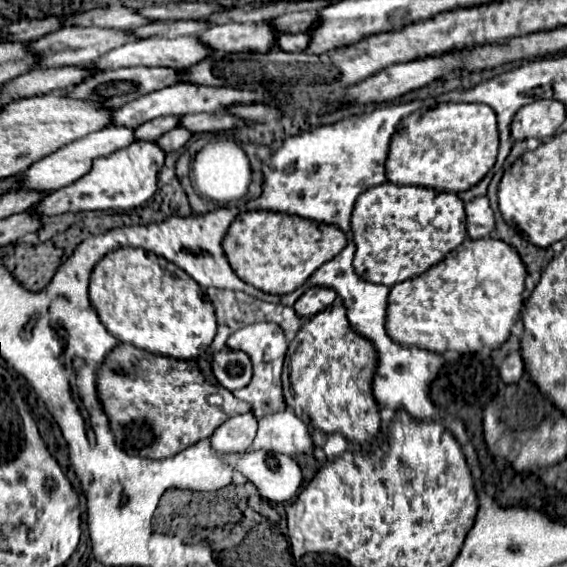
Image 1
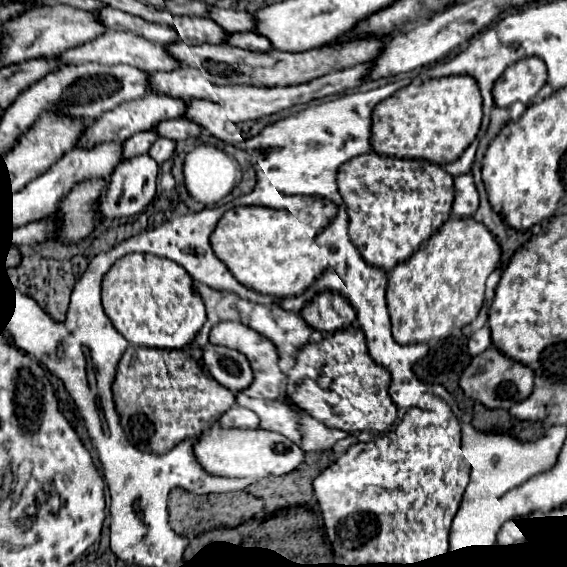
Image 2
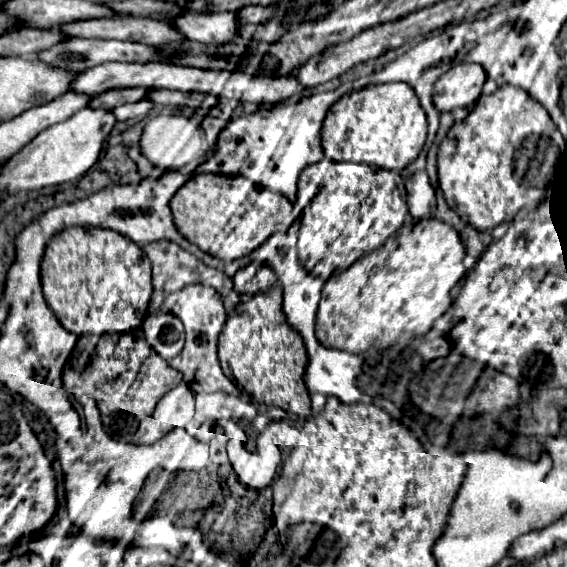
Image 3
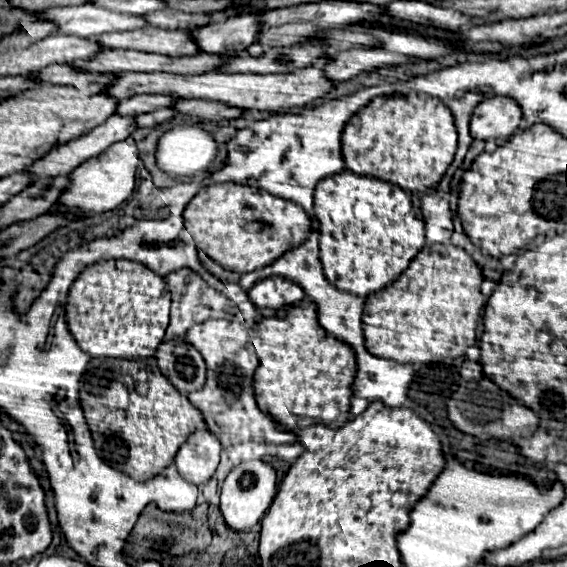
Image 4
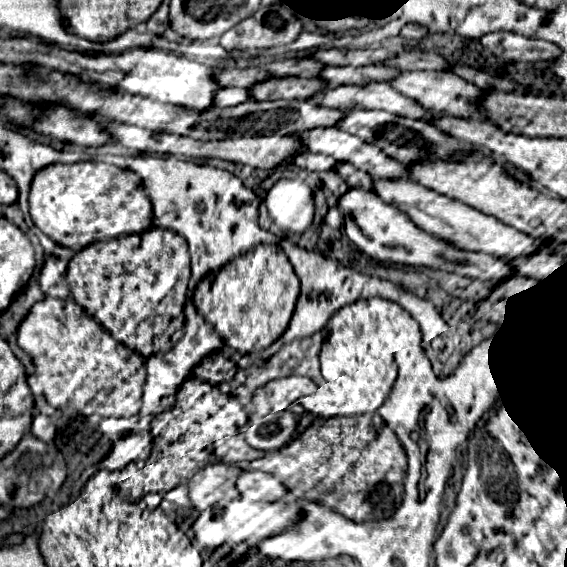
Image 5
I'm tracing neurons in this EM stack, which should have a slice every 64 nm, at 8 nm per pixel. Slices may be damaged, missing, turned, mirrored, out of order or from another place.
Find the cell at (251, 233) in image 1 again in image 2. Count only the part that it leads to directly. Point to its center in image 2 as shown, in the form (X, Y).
(280, 251)

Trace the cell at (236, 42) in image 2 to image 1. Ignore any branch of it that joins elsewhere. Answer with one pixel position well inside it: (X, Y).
(295, 44)

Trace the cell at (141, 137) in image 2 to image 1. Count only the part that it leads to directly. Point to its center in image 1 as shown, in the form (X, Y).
(154, 129)

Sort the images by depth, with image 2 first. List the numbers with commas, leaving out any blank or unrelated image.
2, 5, 1, 3, 4

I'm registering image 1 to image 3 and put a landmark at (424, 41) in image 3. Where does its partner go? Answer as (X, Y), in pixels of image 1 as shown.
(515, 69)

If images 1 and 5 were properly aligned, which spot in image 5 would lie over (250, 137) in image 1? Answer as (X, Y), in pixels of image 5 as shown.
(264, 172)

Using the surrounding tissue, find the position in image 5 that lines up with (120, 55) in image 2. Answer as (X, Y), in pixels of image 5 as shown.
(390, 106)

